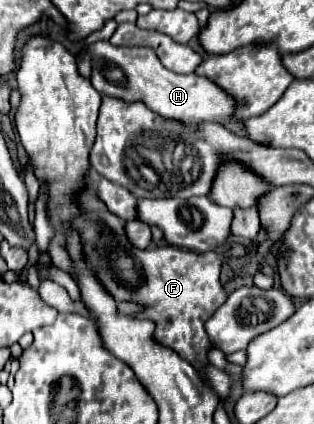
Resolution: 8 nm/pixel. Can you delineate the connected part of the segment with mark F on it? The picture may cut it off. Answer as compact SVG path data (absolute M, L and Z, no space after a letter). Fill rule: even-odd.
M94 172L86 174L86 194L82 194L82 206L86 206L86 218L78 222L82 226L82 244L86 250L86 262L90 262L90 270L94 270L94 276L98 282L102 282L104 290L116 298L118 302L136 302L138 306L144 306L142 312L136 312L134 318L138 320L154 320L154 340L178 354L182 354L184 360L188 360L200 378L204 378L204 368L208 362L208 350L214 348L208 340L208 334L204 330L204 322L226 302L228 294L220 284L220 266L224 264L222 254L208 252L208 254L196 254L192 250L174 248L174 246L162 246L162 248L146 248L138 250L134 248L124 232L124 220L114 216L106 204L100 200L96 190L96 180L92 176ZM130 260L136 268L140 268L140 274L132 274Z

